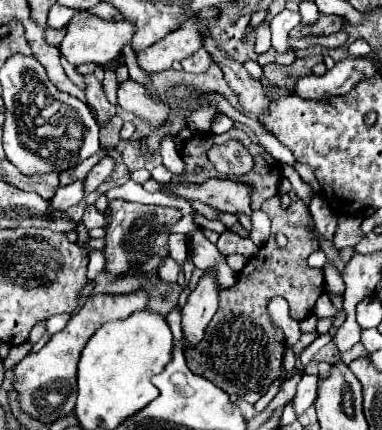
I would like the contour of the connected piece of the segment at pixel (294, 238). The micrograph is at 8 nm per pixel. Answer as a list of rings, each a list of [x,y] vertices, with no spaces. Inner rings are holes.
[[[231,128],[227,134],[213,136],[211,140],[201,140],[201,136],[195,134],[191,140],[185,142],[183,152],[181,152],[183,162],[187,164],[187,174],[175,176],[173,182],[201,184],[213,176],[221,178],[221,174],[209,162],[207,152],[211,148],[211,142],[223,144],[225,140],[239,140],[255,160],[255,168],[247,176],[239,176],[239,182],[245,182],[254,188],[251,208],[253,210],[262,209],[269,215],[271,235],[259,250],[259,254],[248,260],[245,267],[238,273],[235,286],[229,290],[221,290],[217,314],[209,322],[205,330],[205,338],[195,348],[185,348],[185,358],[193,374],[205,376],[213,384],[217,384],[221,390],[225,390],[227,394],[237,394],[245,402],[255,404],[267,392],[269,384],[281,376],[281,358],[285,350],[285,336],[281,328],[277,328],[269,320],[267,302],[273,296],[283,296],[289,304],[291,318],[303,320],[313,312],[317,298],[323,294],[325,280],[323,280],[323,270],[315,270],[307,266],[307,256],[319,248],[319,238],[311,230],[313,220],[311,220],[307,206],[301,200],[297,200],[291,202],[286,210],[281,207],[280,197],[275,195],[279,182],[283,178],[281,164],[273,156],[261,156],[263,146],[253,144],[245,132]],[[197,168],[201,168],[201,172],[195,172]],[[277,232],[287,234],[288,242],[285,248],[277,248]]]

